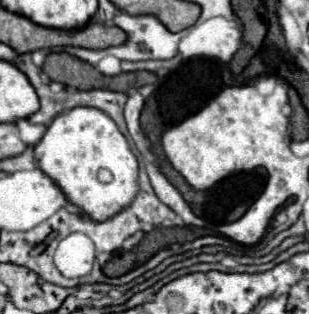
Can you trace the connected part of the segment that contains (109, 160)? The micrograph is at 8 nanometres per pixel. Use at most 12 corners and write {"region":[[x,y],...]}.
{"region":[[99,108],[59,114],[35,162],[95,222],[139,192],[137,158]]}

